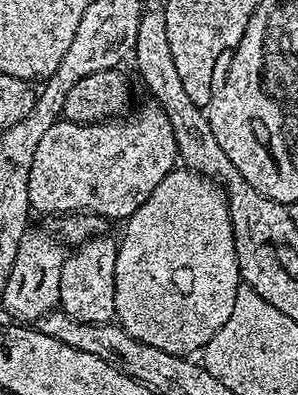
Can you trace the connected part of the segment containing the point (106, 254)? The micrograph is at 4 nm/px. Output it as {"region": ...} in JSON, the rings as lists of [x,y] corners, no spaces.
{"region":[[[110,235],[91,237],[77,246],[74,254],[62,263],[60,299],[58,309],[72,315],[80,323],[109,325],[115,320],[116,311],[116,255],[118,241]]]}

